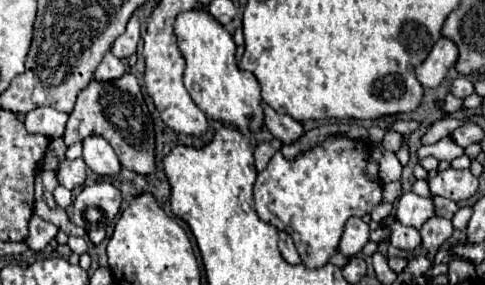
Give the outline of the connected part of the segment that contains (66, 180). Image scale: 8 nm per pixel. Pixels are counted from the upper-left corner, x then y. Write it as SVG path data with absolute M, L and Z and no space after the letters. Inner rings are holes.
M75 158L71 162L63 162L59 168L59 184L67 190L77 190L85 182L85 162L83 158Z

